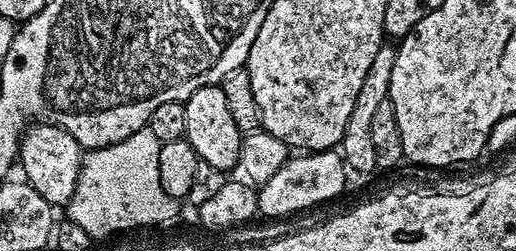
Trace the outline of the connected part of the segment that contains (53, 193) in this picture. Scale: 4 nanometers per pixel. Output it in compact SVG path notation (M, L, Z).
M37 122L29 126L20 140L19 166L24 166L23 178L36 190L37 196L48 203L67 205L72 200L79 181L82 160L80 142L65 127L55 122Z

